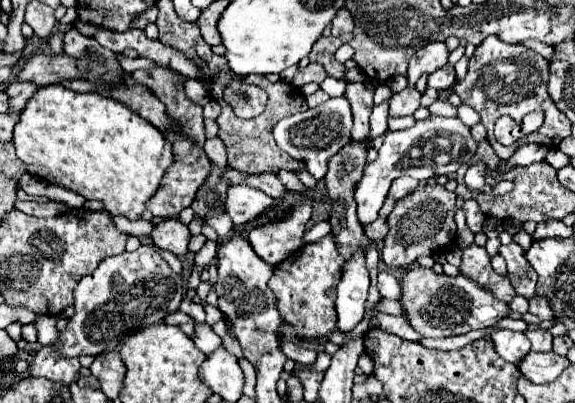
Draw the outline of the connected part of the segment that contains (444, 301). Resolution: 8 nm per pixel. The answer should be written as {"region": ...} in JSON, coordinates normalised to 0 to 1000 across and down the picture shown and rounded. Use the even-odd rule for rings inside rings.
{"region":[[[718,658],[704,682],[694,687],[694,697],[701,707],[697,757],[704,762],[708,792],[718,816],[729,821],[736,836],[781,836],[812,826],[819,816],[850,811],[861,806],[868,792],[882,787],[885,772],[882,752],[854,737],[854,727],[830,712],[805,677],[798,687],[781,687],[760,682],[753,677],[753,667]]]}

